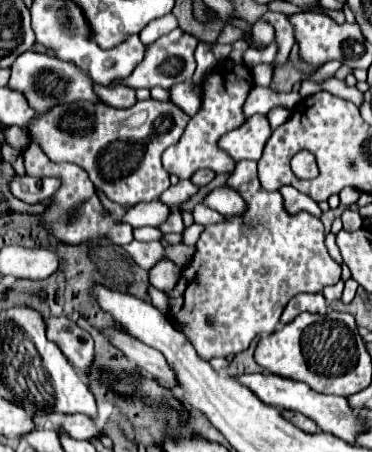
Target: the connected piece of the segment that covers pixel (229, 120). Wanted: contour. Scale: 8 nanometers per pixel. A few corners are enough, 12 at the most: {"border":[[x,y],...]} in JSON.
{"border":[[218,60],[202,106],[164,168],[190,180],[200,168],[232,174],[218,140],[244,124],[252,72]]}

